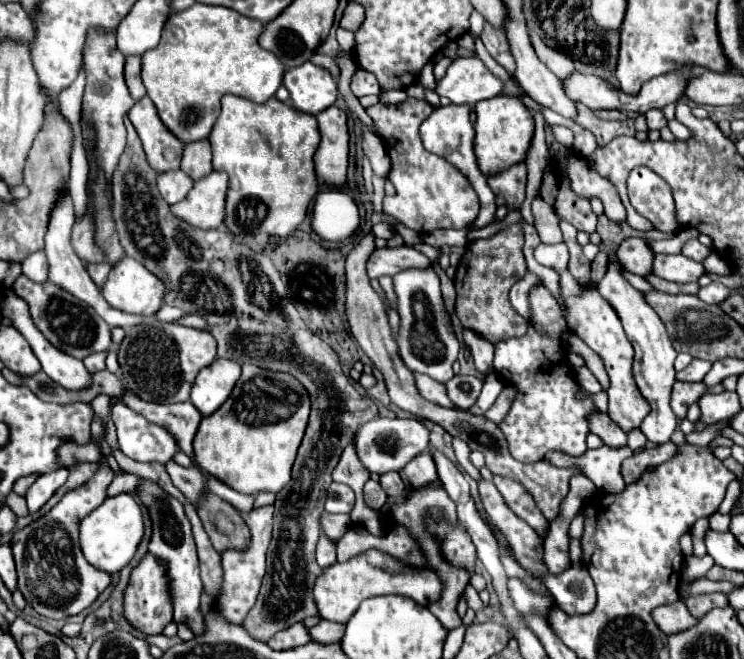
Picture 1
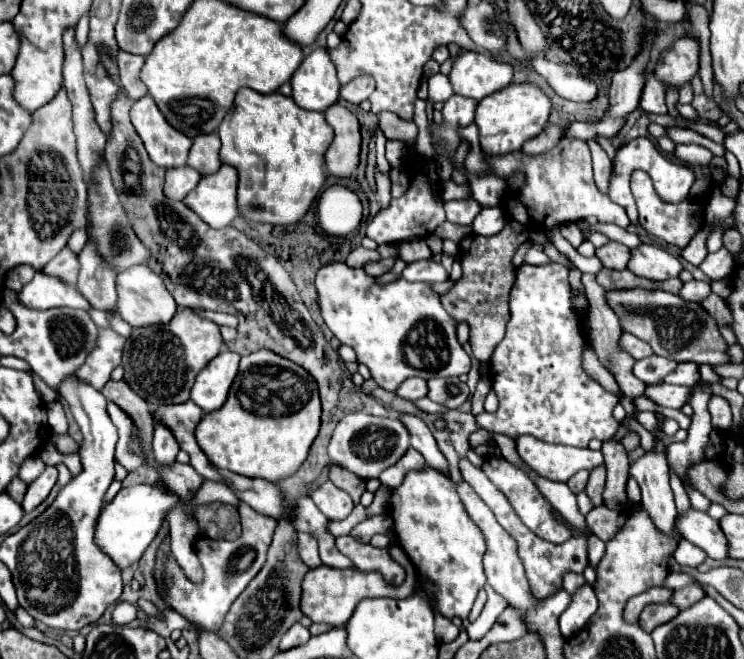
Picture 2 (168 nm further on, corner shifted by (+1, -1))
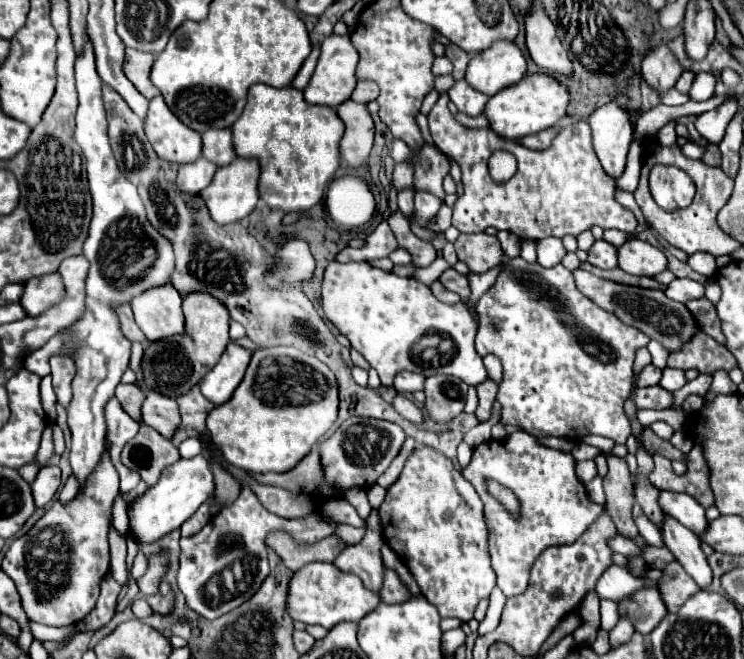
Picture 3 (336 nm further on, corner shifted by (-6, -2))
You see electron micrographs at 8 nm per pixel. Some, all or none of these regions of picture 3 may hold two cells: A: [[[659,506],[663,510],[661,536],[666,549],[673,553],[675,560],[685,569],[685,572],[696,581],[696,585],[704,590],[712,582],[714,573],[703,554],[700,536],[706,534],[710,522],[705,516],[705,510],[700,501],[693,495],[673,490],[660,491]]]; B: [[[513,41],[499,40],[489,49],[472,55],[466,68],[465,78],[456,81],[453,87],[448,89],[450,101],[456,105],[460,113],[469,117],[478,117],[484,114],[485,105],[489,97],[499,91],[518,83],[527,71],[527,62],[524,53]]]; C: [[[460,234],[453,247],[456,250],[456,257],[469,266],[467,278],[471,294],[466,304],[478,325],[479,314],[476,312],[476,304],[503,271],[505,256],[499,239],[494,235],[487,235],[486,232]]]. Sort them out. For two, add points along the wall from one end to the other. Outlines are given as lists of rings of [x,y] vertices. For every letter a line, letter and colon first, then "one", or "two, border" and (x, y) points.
A: two, border (664, 514), (669, 514), (699, 536)
B: two, border (464, 78), (472, 88), (484, 93), (488, 97)
C: two, border (502, 263), (496, 264), (486, 272), (474, 273), (470, 271)

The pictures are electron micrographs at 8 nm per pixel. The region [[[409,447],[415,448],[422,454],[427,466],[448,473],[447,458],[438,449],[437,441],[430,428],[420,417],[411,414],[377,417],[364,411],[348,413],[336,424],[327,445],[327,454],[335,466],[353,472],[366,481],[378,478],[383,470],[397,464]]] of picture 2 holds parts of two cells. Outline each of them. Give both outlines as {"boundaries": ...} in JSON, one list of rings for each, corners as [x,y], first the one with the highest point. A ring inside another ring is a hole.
{"boundaries":[[[[355,411],[343,416],[336,424],[327,445],[327,454],[335,466],[353,472],[366,481],[378,478],[383,470],[397,464],[409,447],[408,429],[398,416],[377,417]]],[[[403,414],[398,416],[404,427],[408,429],[410,436],[410,447],[420,452],[426,461],[426,465],[431,468],[448,473],[449,465],[447,458],[438,449],[437,441],[430,428],[423,420],[416,415]]]]}

